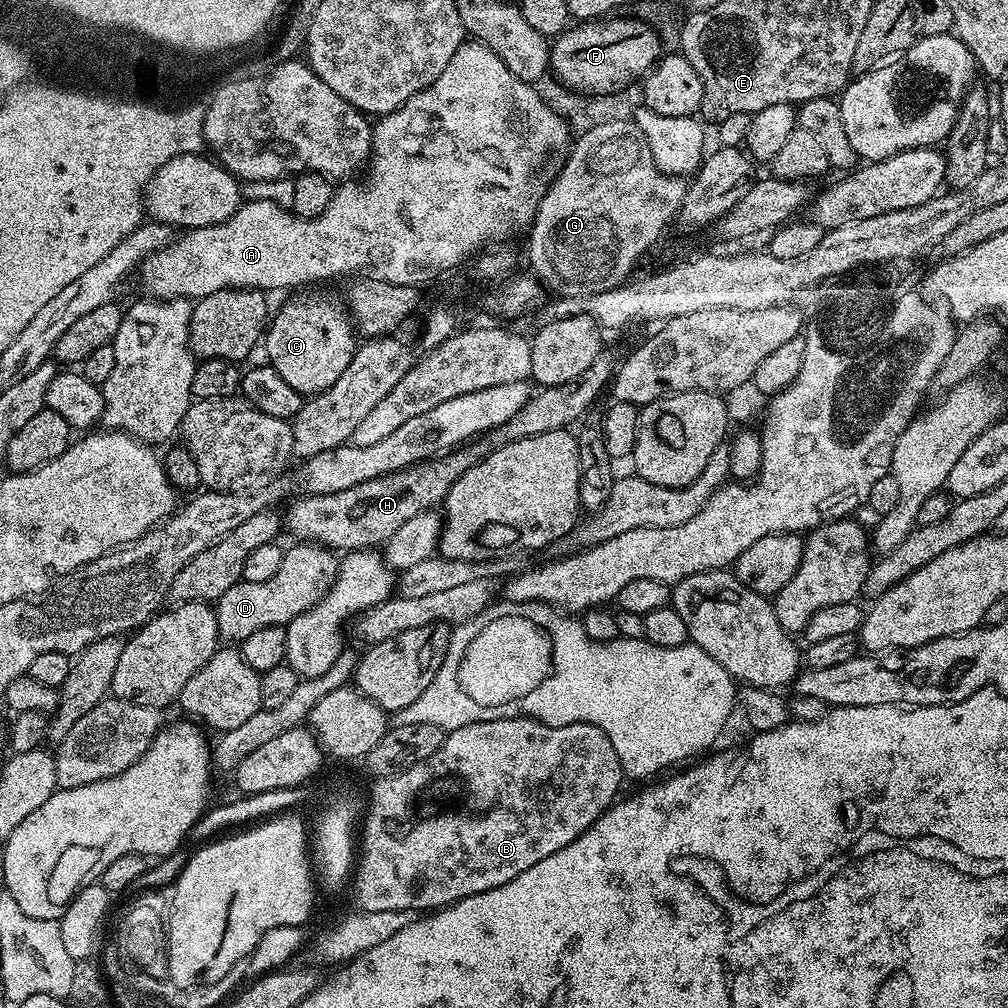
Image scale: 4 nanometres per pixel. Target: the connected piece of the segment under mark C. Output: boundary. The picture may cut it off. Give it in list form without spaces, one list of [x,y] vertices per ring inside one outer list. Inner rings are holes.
[[[316,290],[293,295],[293,300],[286,301],[277,312],[275,309],[262,337],[262,348],[268,351],[267,363],[305,398],[334,386],[358,347],[358,336],[345,305],[324,292],[312,291]]]

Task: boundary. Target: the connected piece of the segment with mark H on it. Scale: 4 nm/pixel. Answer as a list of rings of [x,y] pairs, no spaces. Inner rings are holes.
[[[608,346],[601,347],[598,358],[578,378],[570,382],[562,382],[562,386],[540,388],[502,426],[487,433],[475,442],[469,442],[447,454],[441,454],[431,460],[413,464],[411,468],[403,468],[401,472],[391,472],[378,478],[370,478],[370,482],[362,482],[358,486],[350,486],[350,490],[342,490],[338,494],[305,495],[293,499],[287,505],[288,513],[283,513],[282,524],[288,532],[300,542],[319,544],[333,550],[372,550],[383,545],[400,529],[414,514],[435,509],[443,505],[446,494],[470,466],[483,460],[494,448],[509,444],[522,438],[530,438],[538,434],[546,434],[559,428],[571,429],[575,420],[580,420],[592,408],[592,403],[600,396],[600,391],[611,385],[617,367],[622,359],[621,353],[616,353]]]

